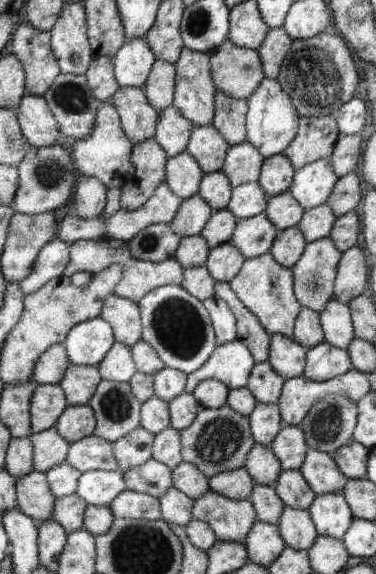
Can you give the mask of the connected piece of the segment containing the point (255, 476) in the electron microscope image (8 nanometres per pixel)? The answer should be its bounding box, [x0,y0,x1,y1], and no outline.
[243,443,282,486]

